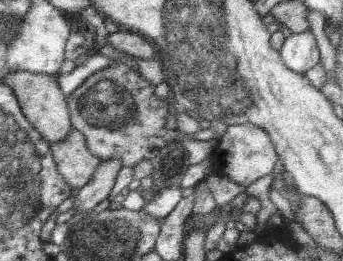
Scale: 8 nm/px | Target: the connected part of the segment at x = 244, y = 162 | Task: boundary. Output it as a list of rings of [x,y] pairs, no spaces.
[[[232,124],[226,132],[218,138],[218,151],[222,155],[222,171],[228,178],[238,185],[248,186],[264,175],[273,175],[279,168],[279,159],[274,143],[266,130],[252,124]]]

